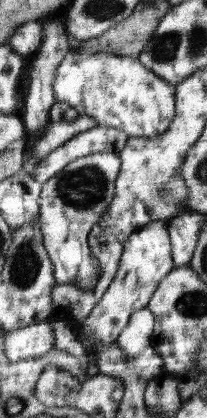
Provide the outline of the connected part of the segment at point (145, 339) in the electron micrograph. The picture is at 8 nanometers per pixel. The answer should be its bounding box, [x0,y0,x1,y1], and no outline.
[118,309,156,357]

